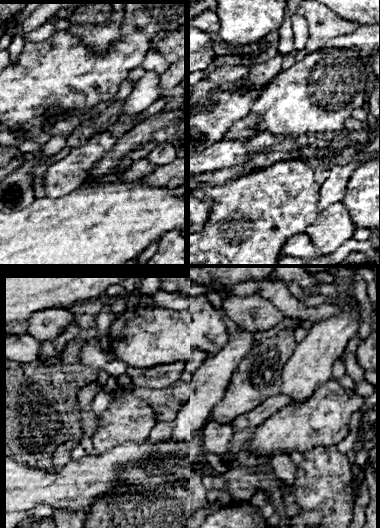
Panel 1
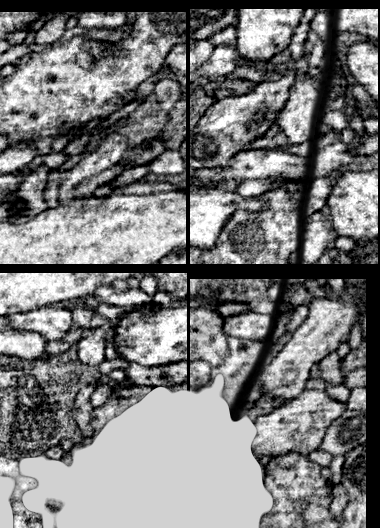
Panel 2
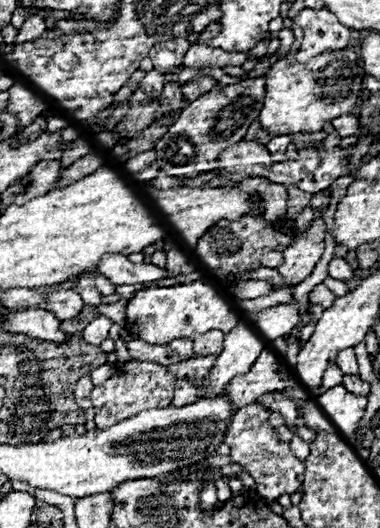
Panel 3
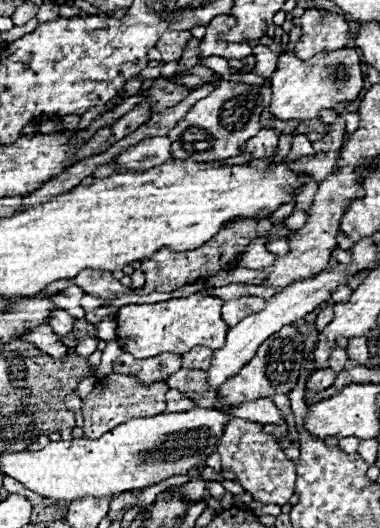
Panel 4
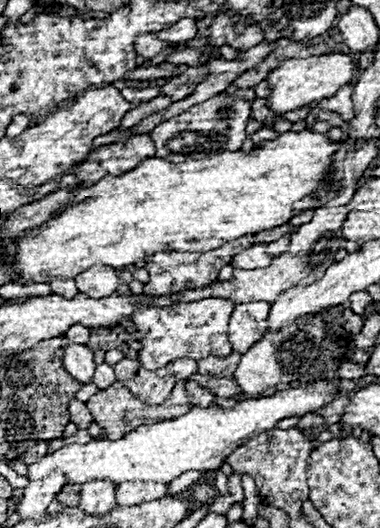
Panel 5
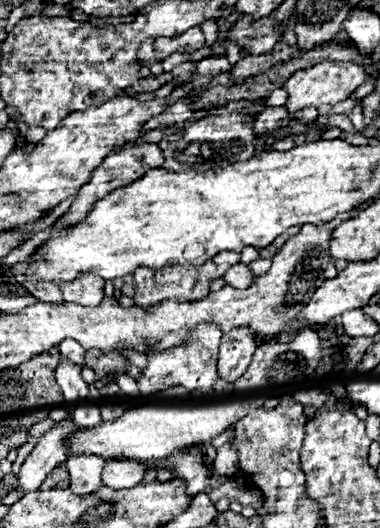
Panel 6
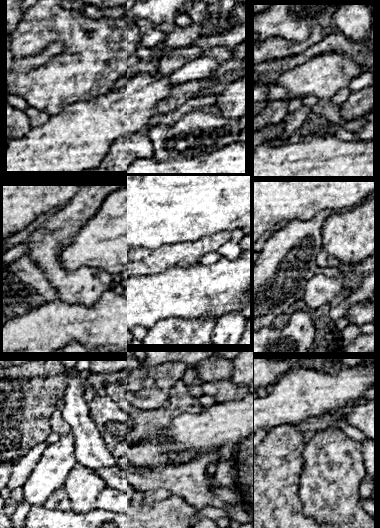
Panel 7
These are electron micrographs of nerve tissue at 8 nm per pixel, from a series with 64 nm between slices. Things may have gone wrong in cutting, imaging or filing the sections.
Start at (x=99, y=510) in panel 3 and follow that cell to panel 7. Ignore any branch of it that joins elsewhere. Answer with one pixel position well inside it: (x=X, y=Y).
(x=83, y=486)

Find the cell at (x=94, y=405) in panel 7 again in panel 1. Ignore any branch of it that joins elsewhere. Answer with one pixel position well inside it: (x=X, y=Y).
(x=128, y=419)

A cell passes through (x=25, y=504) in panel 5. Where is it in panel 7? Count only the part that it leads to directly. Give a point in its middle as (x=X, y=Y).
(x=58, y=460)

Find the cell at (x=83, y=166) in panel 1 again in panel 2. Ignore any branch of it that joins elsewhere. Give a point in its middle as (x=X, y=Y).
(x=115, y=145)

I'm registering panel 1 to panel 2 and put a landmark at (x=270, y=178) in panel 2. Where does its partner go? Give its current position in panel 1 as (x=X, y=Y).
(x=256, y=165)

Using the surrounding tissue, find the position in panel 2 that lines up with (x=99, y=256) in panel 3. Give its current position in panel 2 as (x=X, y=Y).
(x=88, y=281)

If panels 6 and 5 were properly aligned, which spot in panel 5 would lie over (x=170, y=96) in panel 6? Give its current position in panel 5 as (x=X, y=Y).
(x=160, y=87)

